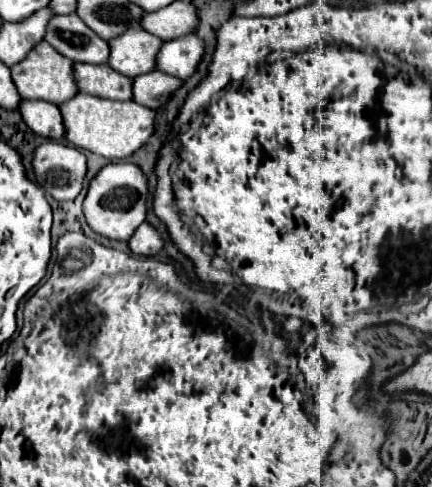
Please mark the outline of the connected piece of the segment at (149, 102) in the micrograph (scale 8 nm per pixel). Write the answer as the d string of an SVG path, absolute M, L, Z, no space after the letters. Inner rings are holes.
M153 71L133 79L133 101L149 109L163 107L171 93L181 89L183 81L173 75L163 75L163 71Z

